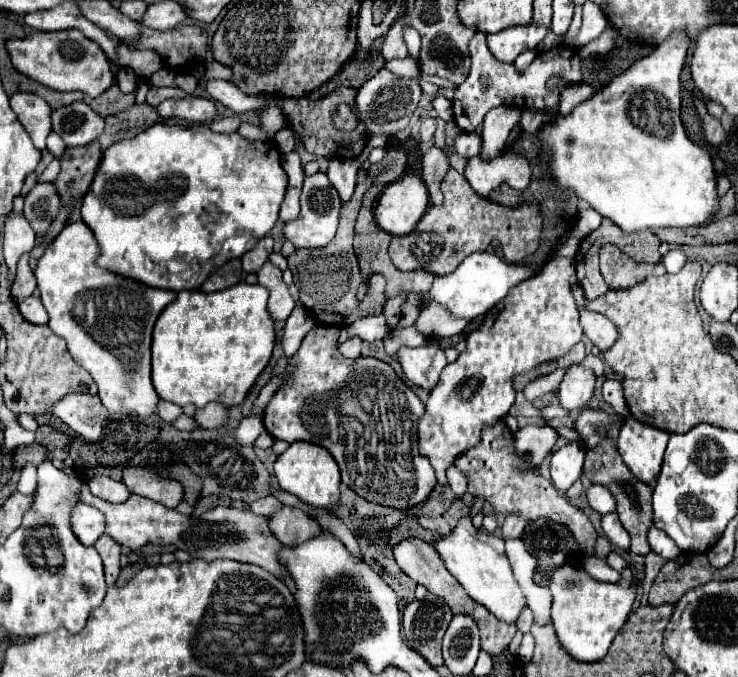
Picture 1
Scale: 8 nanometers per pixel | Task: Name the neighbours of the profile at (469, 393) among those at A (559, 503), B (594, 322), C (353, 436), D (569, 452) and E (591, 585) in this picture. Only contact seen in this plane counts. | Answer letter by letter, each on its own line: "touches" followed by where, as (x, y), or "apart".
A: touches (479, 438)
B: touches (577, 309)
C: touches (418, 445)
D: apart
E: apart

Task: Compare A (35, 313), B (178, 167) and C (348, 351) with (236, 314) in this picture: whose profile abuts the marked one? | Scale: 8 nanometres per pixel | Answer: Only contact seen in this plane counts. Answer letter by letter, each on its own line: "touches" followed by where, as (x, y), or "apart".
A: apart
B: touches (188, 289)
C: apart

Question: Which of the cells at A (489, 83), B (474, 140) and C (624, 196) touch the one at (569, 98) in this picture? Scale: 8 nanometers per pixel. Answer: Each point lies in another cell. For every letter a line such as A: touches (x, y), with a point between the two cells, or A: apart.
A: touches (555, 90)
B: apart
C: touches (577, 105)

